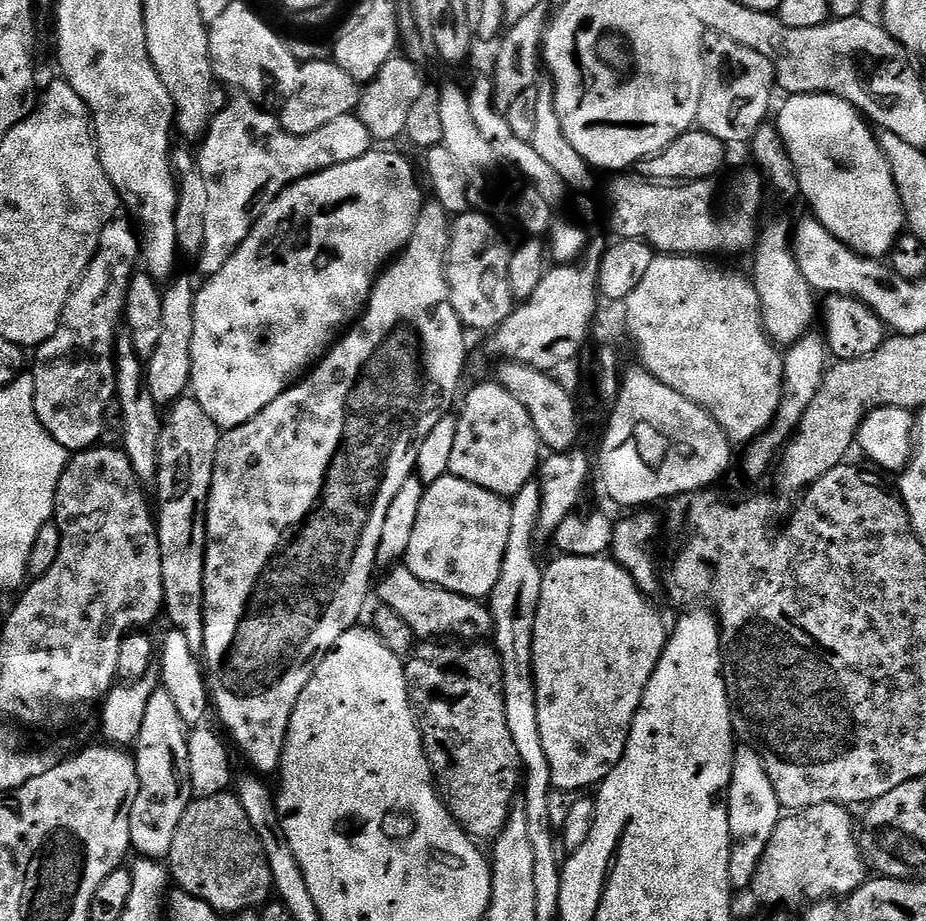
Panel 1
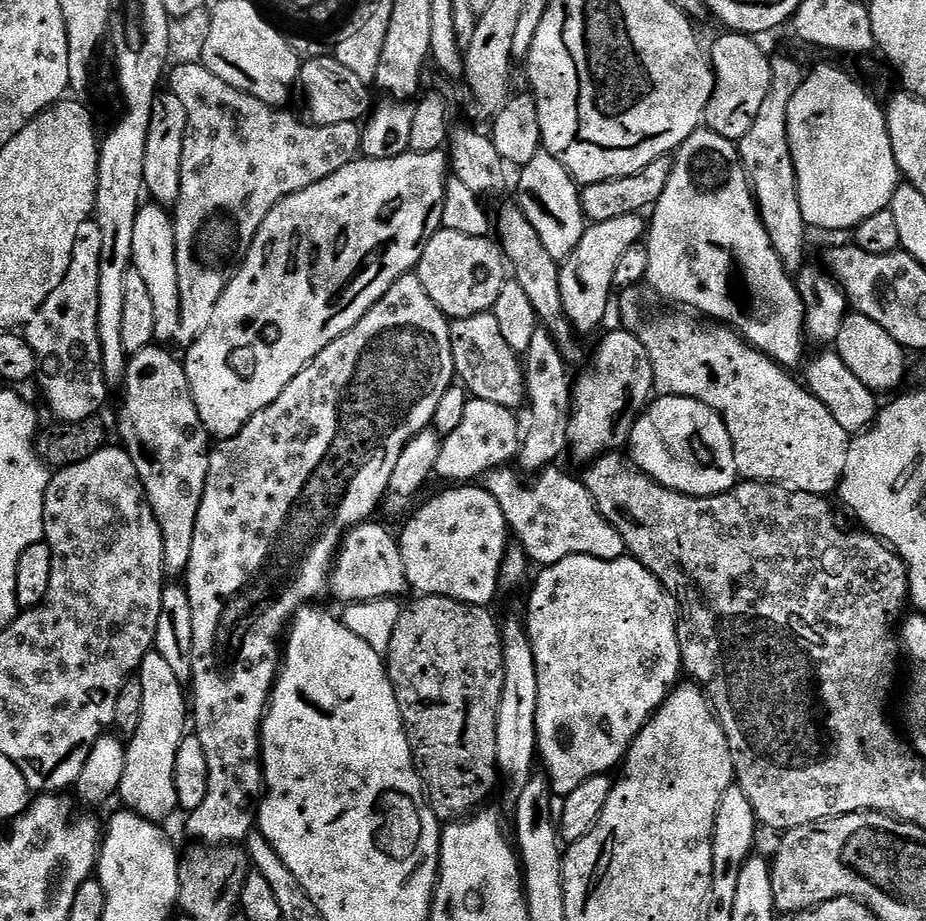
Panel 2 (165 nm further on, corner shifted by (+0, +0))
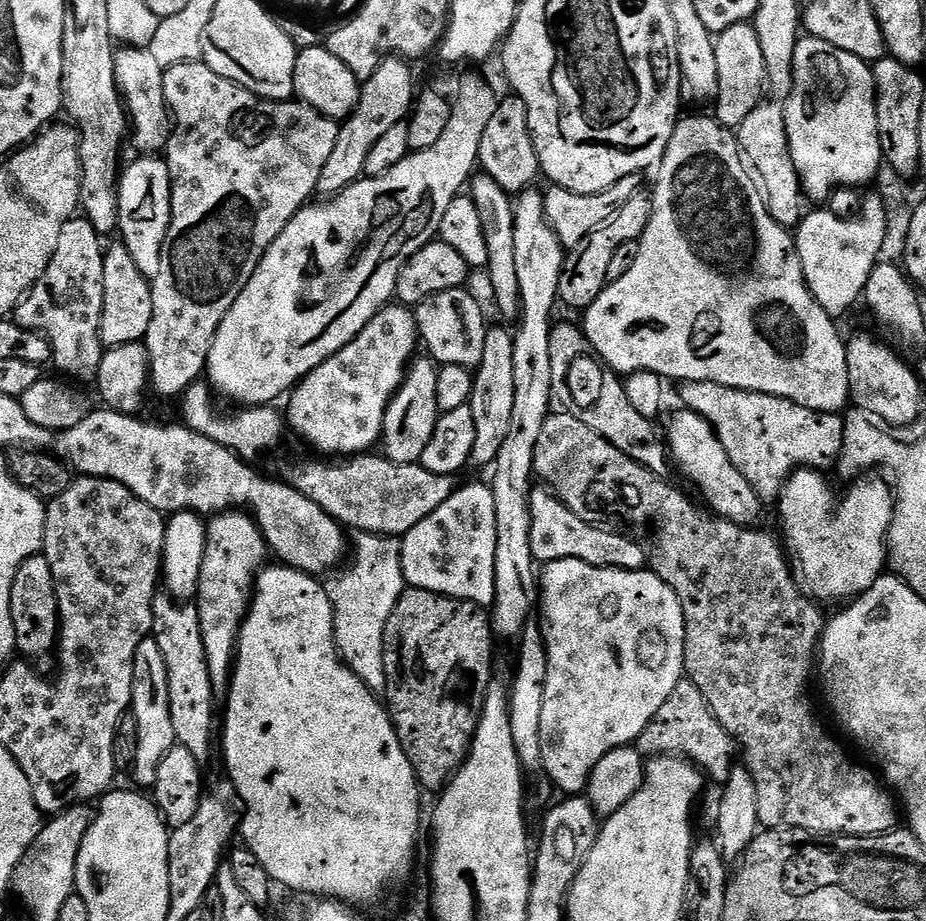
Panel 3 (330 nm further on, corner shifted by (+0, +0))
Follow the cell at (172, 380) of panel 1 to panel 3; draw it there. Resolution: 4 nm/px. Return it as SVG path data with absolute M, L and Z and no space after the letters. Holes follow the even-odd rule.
M156 156L136 158L132 165L120 173L119 239L130 250L130 258L148 281L154 281L162 270L164 243L172 221L172 183L167 159Z

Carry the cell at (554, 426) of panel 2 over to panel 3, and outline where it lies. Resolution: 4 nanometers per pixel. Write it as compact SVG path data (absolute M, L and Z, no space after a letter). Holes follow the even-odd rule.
M483 174L473 175L470 195L474 206L478 206L478 218L482 218L482 236L486 238L488 284L496 299L496 308L506 319L515 321L521 315L520 291L518 290L518 265L514 258L514 218L516 210L513 197L494 178Z

